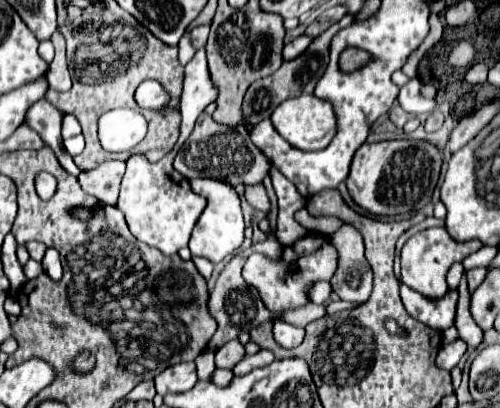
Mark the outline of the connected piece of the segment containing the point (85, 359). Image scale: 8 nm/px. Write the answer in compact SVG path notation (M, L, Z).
M84 351L74 359L74 371L76 373L90 373L90 369L94 369L94 355L90 351Z

